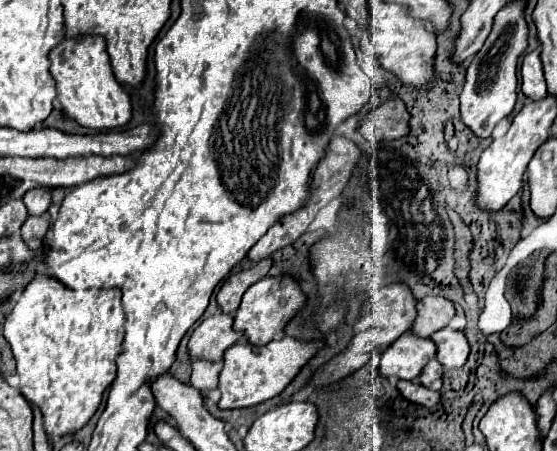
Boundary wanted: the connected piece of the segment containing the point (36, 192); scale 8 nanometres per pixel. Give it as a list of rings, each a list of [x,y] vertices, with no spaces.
[[[43,187],[31,189],[31,191],[25,193],[23,201],[27,205],[29,215],[43,215],[49,209],[49,205],[51,205],[51,191],[43,189]]]

